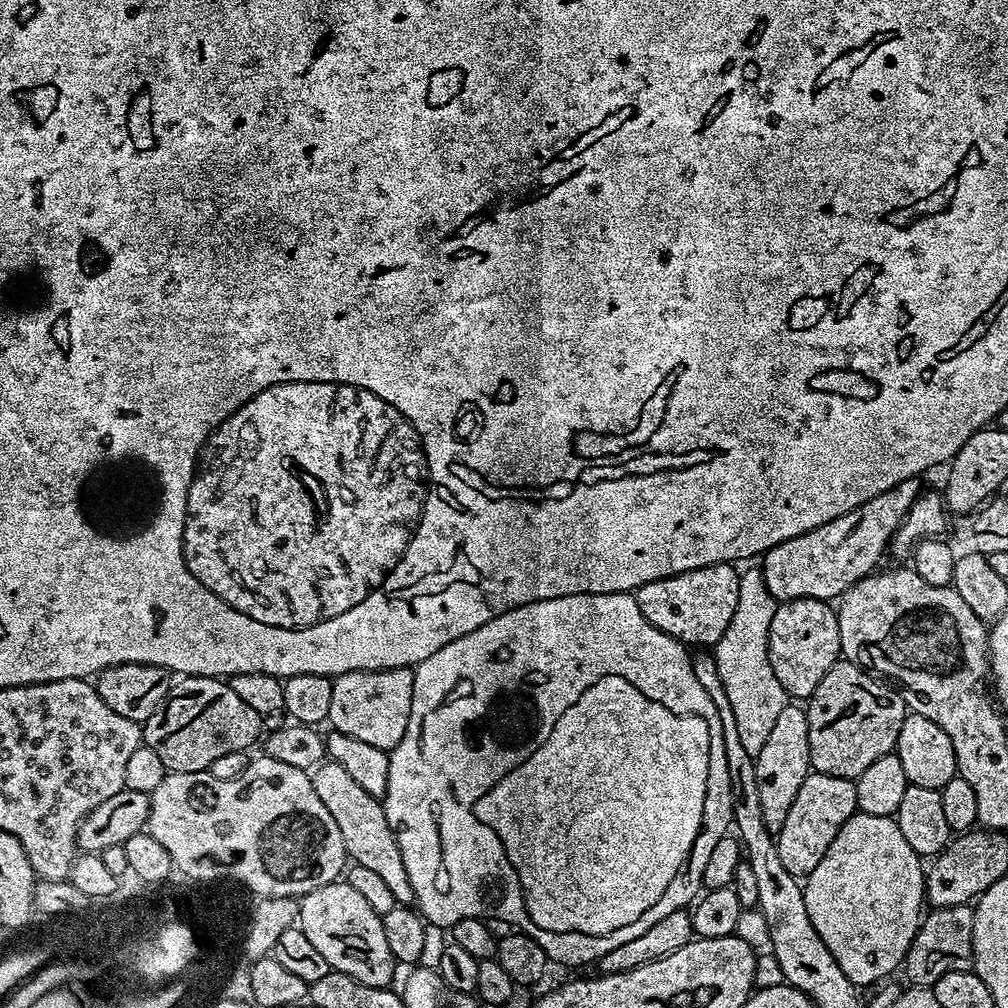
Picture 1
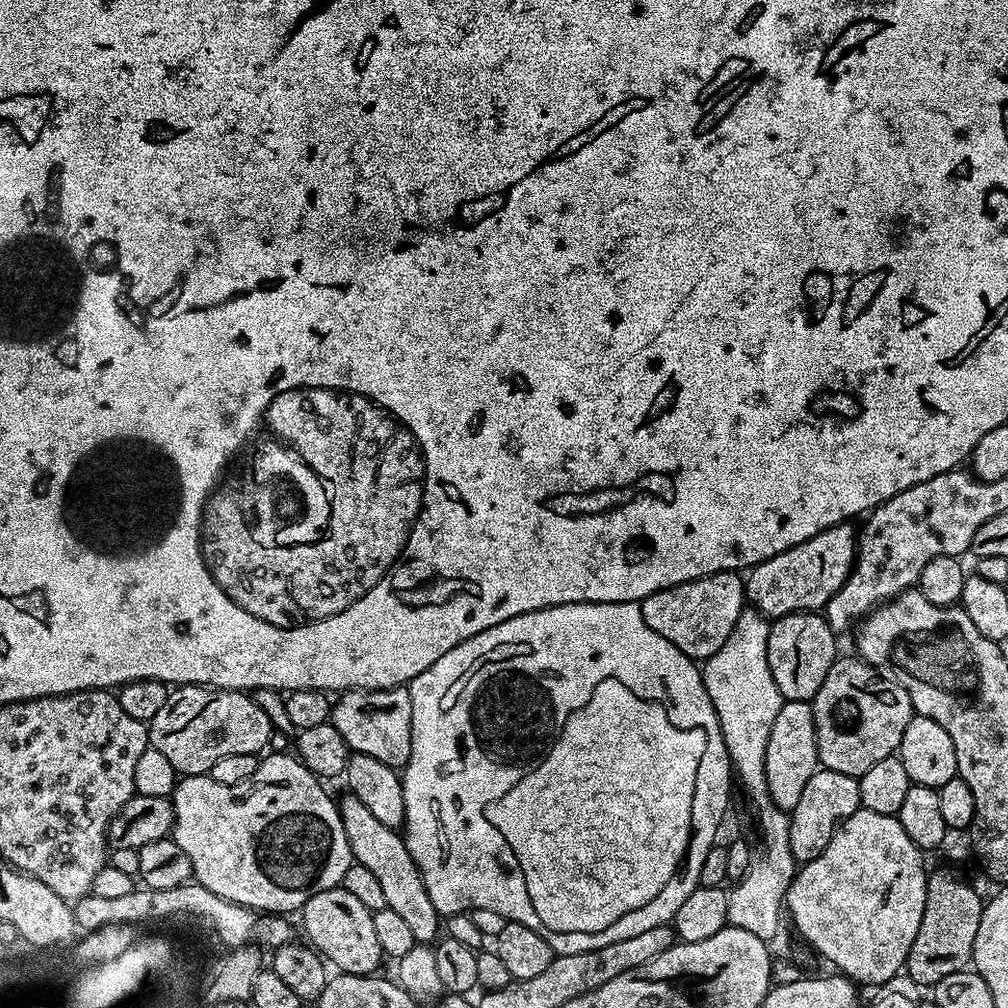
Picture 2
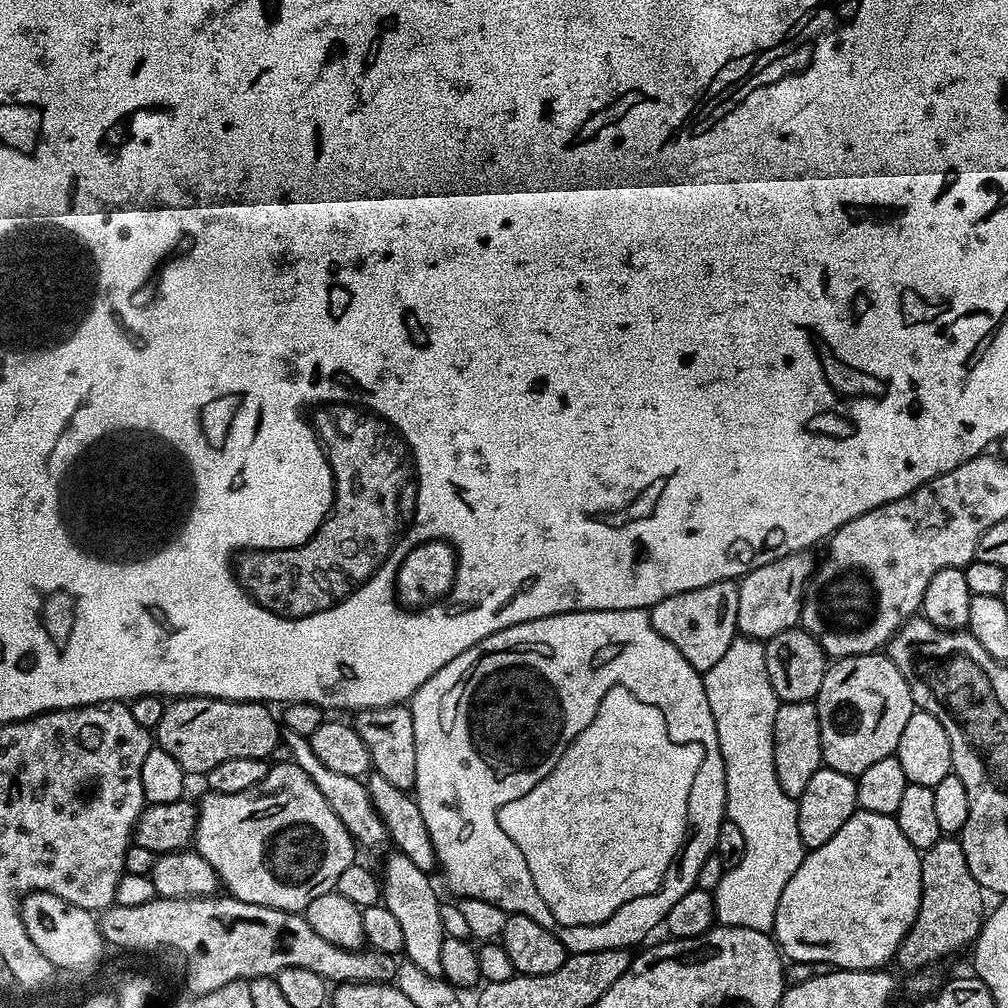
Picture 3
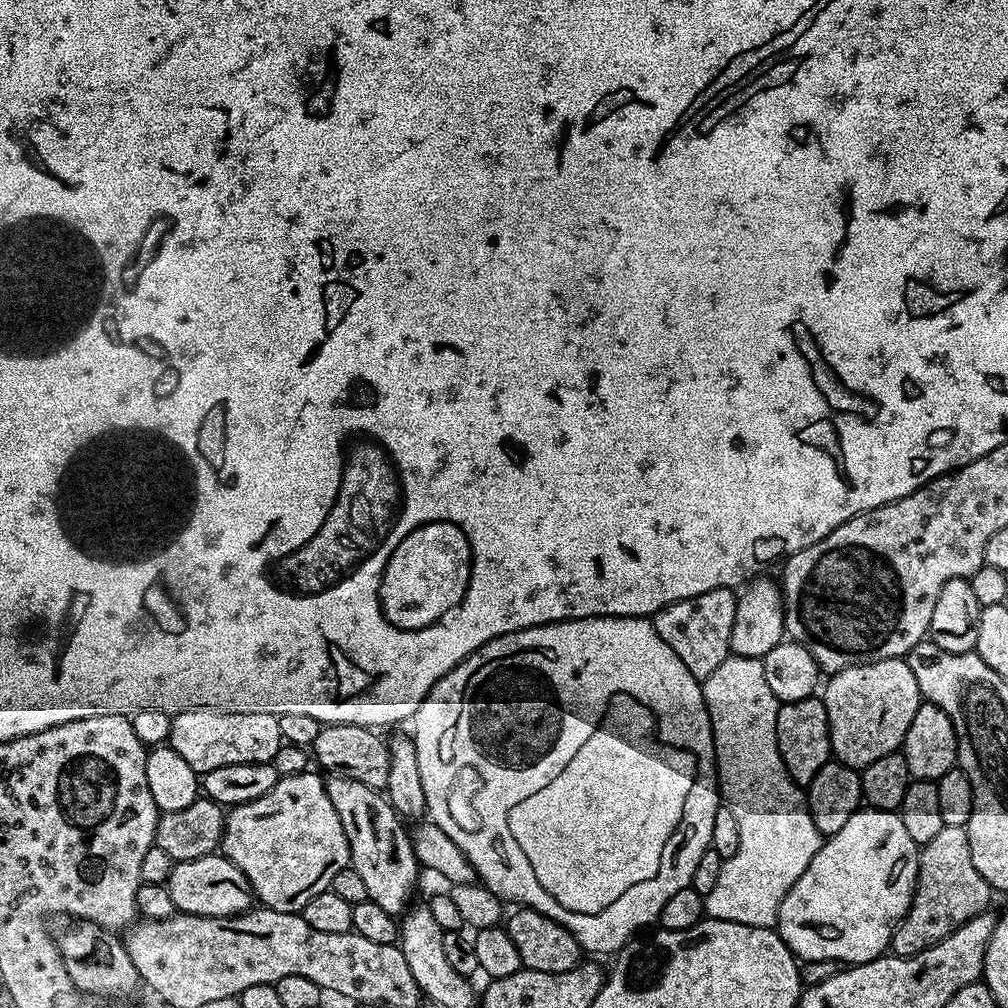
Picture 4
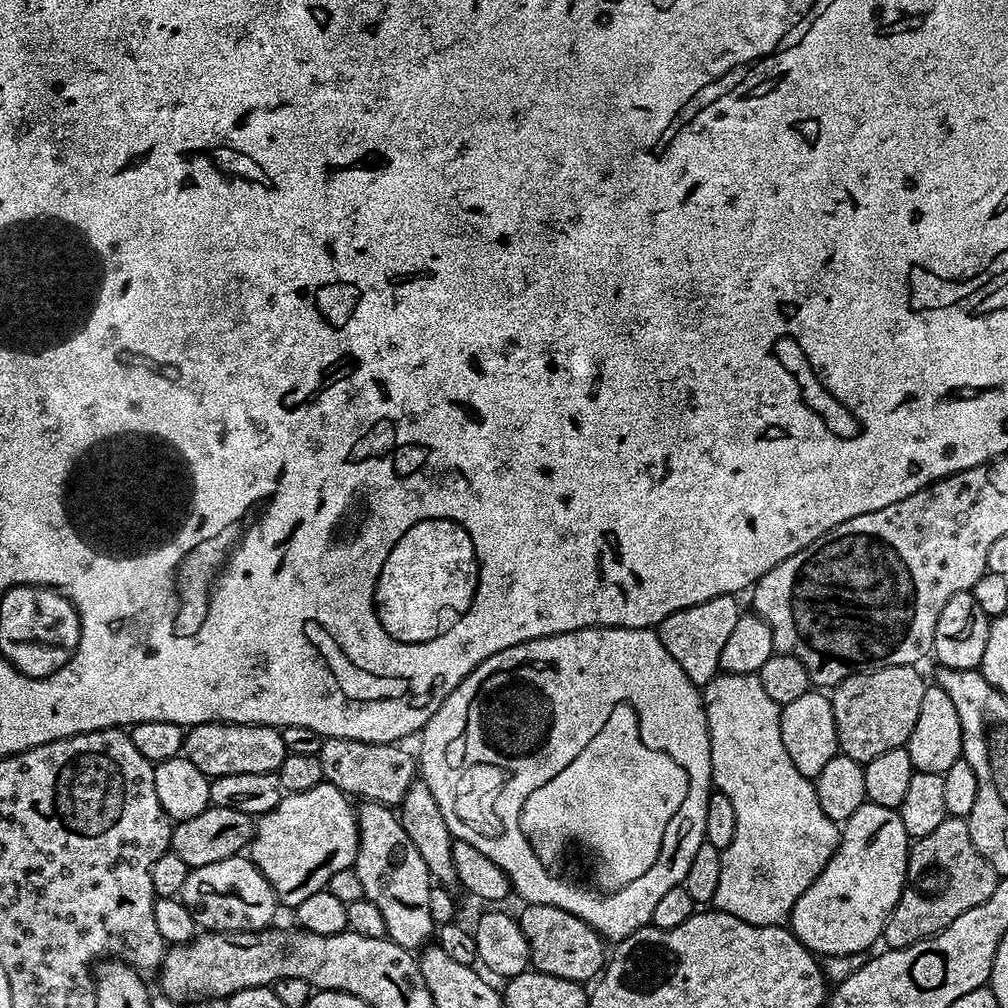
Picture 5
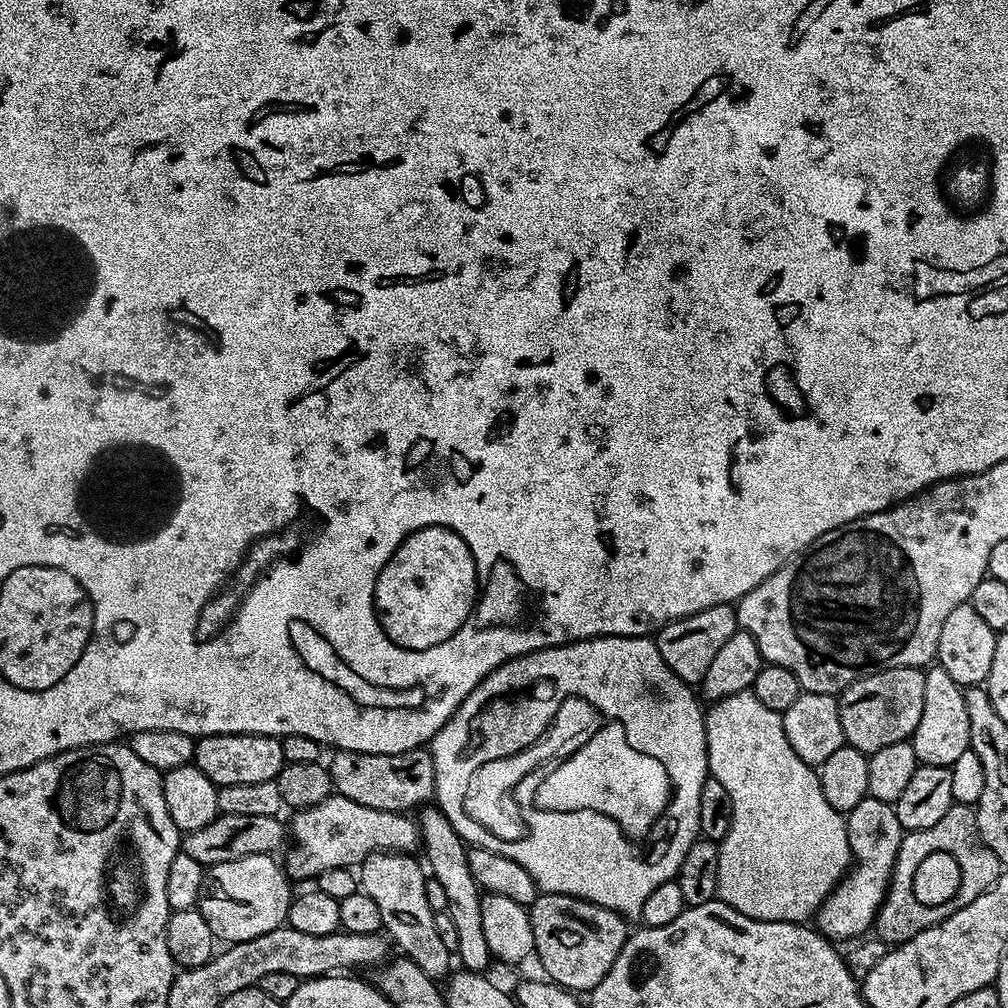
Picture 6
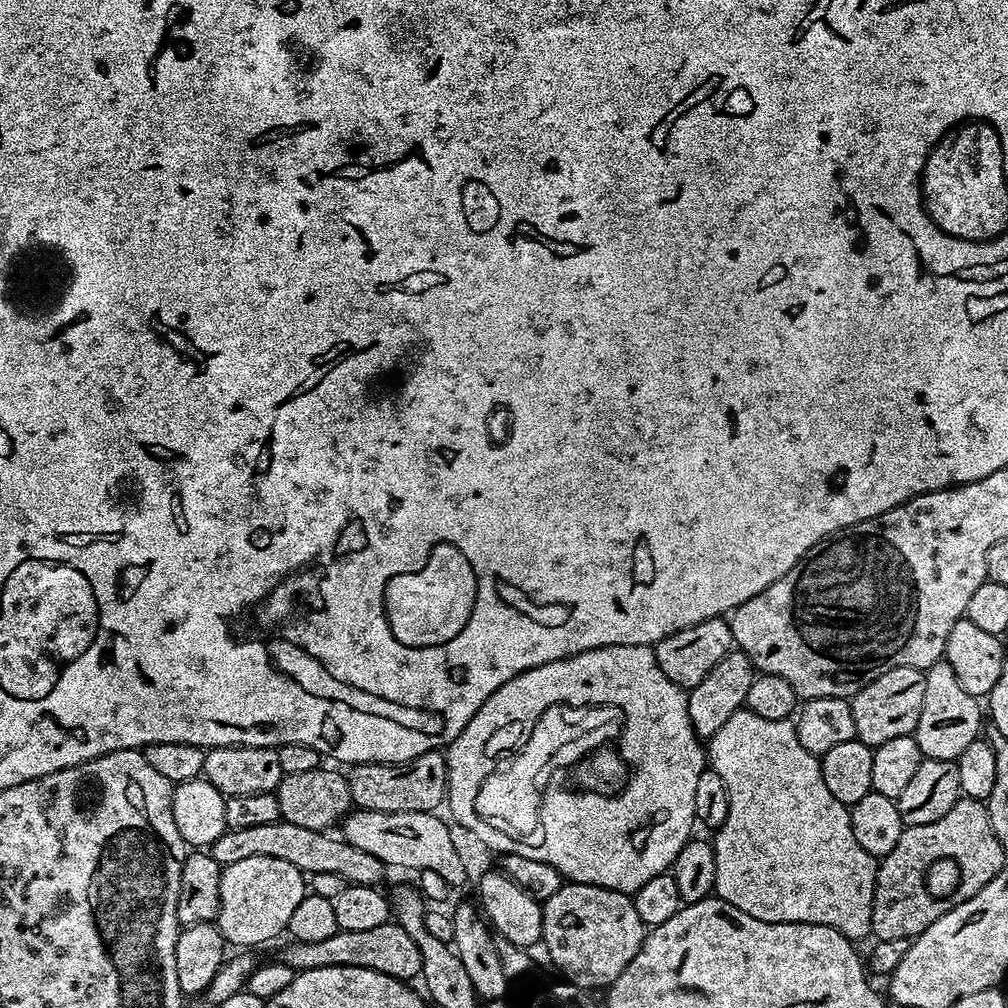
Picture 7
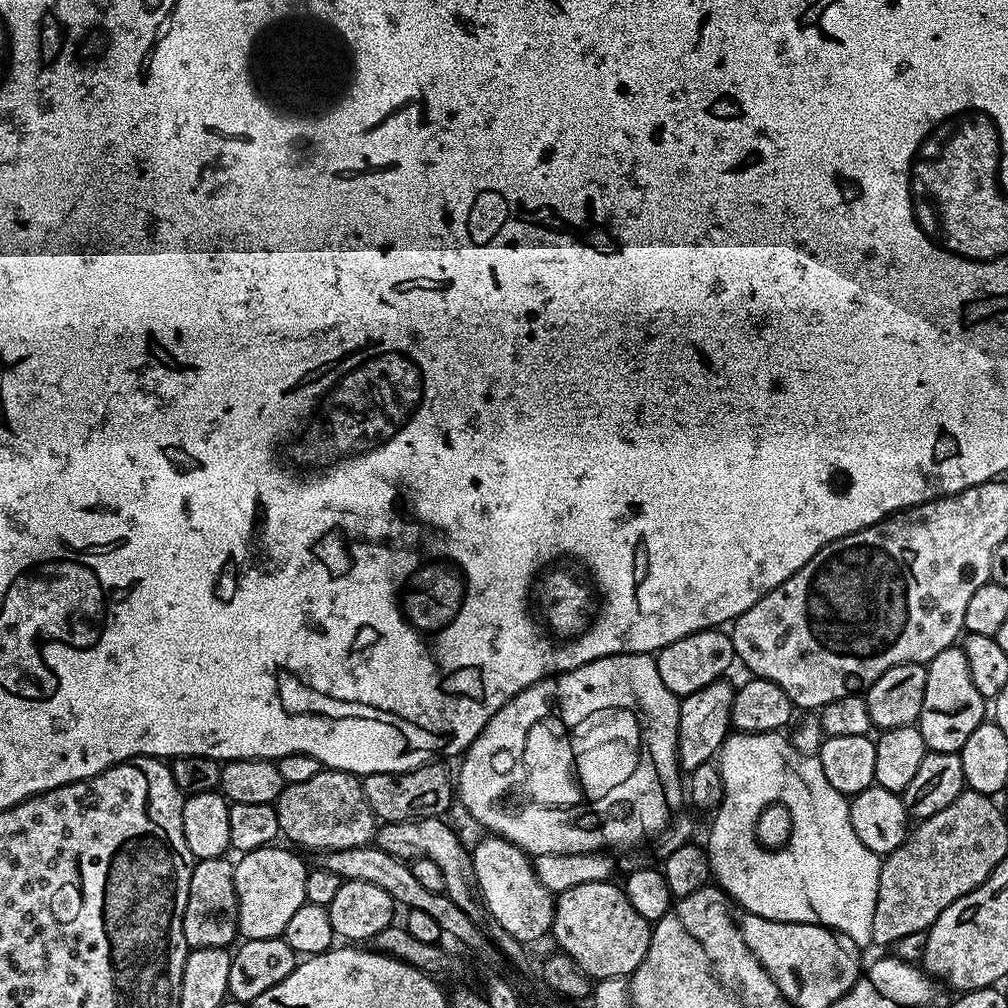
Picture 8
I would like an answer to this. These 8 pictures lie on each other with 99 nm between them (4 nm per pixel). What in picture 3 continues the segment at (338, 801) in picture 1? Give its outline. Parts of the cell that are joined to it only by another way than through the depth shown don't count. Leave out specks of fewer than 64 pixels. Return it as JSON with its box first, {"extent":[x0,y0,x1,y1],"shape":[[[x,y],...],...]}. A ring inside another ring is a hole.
{"extent":[382,850,444,977],"shape":[[[395,850],[389,851],[388,865],[382,871],[382,902],[394,914],[402,929],[404,942],[403,955],[410,963],[424,970],[426,974],[442,977],[441,951],[444,941],[442,914],[440,913],[441,897],[436,897],[436,888],[432,885],[432,876],[423,872],[406,854]]]}

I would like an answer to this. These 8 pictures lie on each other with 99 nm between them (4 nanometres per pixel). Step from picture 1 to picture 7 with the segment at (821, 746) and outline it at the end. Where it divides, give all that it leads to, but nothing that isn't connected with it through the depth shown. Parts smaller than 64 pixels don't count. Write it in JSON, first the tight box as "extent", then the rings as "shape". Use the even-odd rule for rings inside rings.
{"extent":[851,666,926,748],"shape":[[[902,666],[886,670],[886,674],[874,678],[874,682],[851,697],[857,739],[868,747],[875,748],[893,738],[911,735],[922,714],[922,698],[926,698],[926,678],[921,669]]]}

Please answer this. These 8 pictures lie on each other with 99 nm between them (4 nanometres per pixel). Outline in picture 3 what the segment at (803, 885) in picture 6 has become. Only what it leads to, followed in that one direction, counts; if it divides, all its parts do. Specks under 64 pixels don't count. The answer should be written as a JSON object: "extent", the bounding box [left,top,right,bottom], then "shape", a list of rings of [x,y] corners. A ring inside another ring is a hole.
{"extent":[703,635,806,932],"shape":[[[737,635],[736,639],[730,642],[730,650],[726,650],[726,654],[722,654],[722,658],[718,658],[718,662],[714,662],[714,666],[710,666],[710,670],[703,673],[703,677],[704,689],[706,690],[706,702],[710,702],[710,714],[714,718],[714,726],[718,734],[720,757],[724,759],[724,785],[726,786],[726,806],[728,807],[726,816],[727,819],[734,822],[734,826],[738,826],[738,830],[742,830],[743,836],[746,837],[746,850],[742,854],[738,866],[727,869],[722,878],[722,882],[714,889],[716,920],[721,925],[729,928],[749,928],[750,930],[758,930],[759,932],[768,932],[776,923],[776,907],[782,898],[782,890],[786,890],[786,882],[790,882],[794,870],[798,870],[798,866],[804,861],[806,855],[804,843],[801,842],[800,835],[798,834],[796,800],[790,794],[786,794],[786,790],[782,790],[782,786],[778,786],[778,774],[774,770],[774,738],[772,737],[772,727],[774,726],[774,718],[778,714],[782,701],[777,698],[774,686],[770,686],[770,674],[766,674],[766,650],[764,649],[764,644],[759,640],[751,640],[749,636]]]}

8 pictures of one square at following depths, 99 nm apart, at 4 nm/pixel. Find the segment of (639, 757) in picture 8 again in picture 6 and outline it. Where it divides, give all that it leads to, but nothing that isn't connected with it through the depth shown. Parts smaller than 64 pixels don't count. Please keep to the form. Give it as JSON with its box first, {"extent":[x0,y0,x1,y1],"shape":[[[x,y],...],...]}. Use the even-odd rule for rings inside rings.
{"extent":[430,636,710,917],"shape":[[[593,636],[572,644],[559,644],[557,648],[543,648],[525,656],[516,656],[495,668],[430,741],[436,771],[435,803],[461,840],[478,848],[506,854],[506,858],[514,858],[514,862],[534,878],[541,893],[577,896],[598,906],[606,906],[619,916],[639,917],[650,893],[662,886],[662,882],[676,879],[682,858],[686,858],[686,850],[690,850],[700,836],[698,801],[702,799],[702,786],[710,773],[704,729],[706,712],[703,707],[700,709],[701,701],[698,696],[696,701],[695,695],[693,685],[678,678],[678,674],[662,662],[655,639],[648,636]],[[640,740],[648,740],[644,748],[668,756],[668,764],[672,764],[672,780],[680,780],[669,796],[664,812],[652,825],[646,837],[648,845],[641,852],[632,849],[633,841],[618,822],[594,810],[555,812],[536,807],[532,812],[523,812],[519,809],[518,815],[524,816],[524,820],[520,820],[524,832],[516,828],[512,836],[504,836],[504,832],[496,832],[496,828],[488,824],[484,812],[492,812],[492,808],[488,808],[492,788],[512,788],[524,772],[544,772],[544,776],[548,776],[548,772],[552,772],[552,768],[548,768],[552,748],[616,748],[616,744],[624,748],[624,744],[640,744]]]}

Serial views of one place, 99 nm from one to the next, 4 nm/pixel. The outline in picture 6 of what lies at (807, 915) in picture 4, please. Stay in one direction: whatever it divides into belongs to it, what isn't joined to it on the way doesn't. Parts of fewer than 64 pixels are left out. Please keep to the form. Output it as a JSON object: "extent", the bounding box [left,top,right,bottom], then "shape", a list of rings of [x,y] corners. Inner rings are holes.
{"extent":[814,798,905,942],"shape":[[[865,798],[854,806],[852,812],[847,813],[846,819],[854,863],[849,867],[848,875],[822,902],[814,917],[815,927],[833,942],[855,941],[873,927],[876,911],[888,893],[892,867],[898,858],[898,846],[905,834],[904,827],[898,822],[895,807],[881,800]]]}

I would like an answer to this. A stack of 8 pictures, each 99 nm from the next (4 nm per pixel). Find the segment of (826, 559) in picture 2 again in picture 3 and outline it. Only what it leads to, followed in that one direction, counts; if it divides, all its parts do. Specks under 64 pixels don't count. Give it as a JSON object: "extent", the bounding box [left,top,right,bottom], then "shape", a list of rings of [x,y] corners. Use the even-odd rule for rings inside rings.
{"extent":[736,550,814,642],"shape":[[[808,550],[795,552],[774,562],[766,562],[766,566],[758,566],[745,576],[739,577],[738,622],[736,623],[739,635],[749,636],[751,640],[767,642],[788,628],[795,628],[800,624],[804,594],[814,575],[812,554]]]}

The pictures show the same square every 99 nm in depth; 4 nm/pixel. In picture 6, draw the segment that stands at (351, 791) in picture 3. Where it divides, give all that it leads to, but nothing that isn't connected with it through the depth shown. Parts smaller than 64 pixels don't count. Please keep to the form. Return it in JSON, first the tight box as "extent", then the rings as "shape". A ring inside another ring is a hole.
{"extent":[358,852,454,982],"shape":[[[372,852],[359,865],[358,884],[367,896],[374,898],[378,911],[382,913],[383,931],[388,940],[396,948],[400,947],[407,959],[422,966],[430,979],[440,982],[453,971],[454,953],[446,950],[438,926],[434,926],[436,913],[430,902],[426,902],[426,868],[416,858],[406,852]]]}

